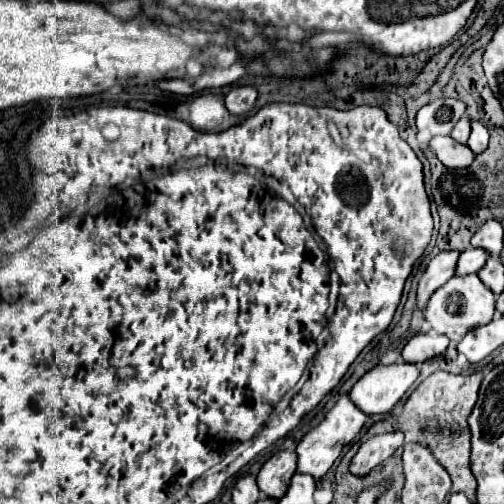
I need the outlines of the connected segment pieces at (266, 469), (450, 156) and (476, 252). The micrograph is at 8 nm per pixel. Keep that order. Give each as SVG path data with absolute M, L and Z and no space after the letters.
M280 451L272 455L260 469L256 481L264 495L280 499L288 491L288 483L296 473L298 457L294 451Z
M434 137L430 149L448 169L466 169L476 159L476 153L468 145L456 143L452 137Z
M468 247L462 251L462 257L458 259L458 273L456 275L470 275L470 273L478 273L486 259L490 257L490 253L486 253L484 249L474 249Z

